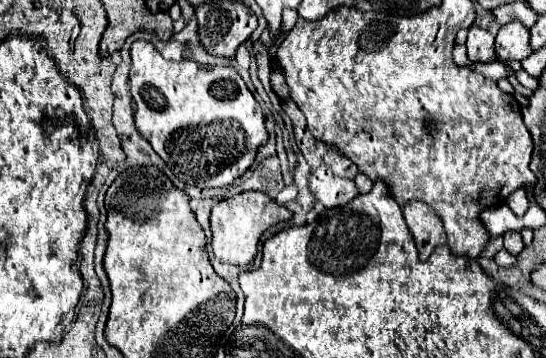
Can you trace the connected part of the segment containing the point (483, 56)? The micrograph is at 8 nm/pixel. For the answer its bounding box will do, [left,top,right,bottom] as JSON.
[467,26,497,62]

